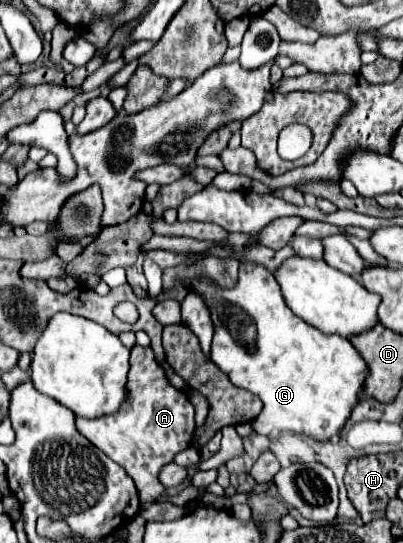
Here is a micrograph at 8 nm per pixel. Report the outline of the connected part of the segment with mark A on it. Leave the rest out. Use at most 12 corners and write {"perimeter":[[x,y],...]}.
{"perimeter":[[134,346],[128,402],[76,428],[136,484],[192,446],[194,408],[152,348]]}

